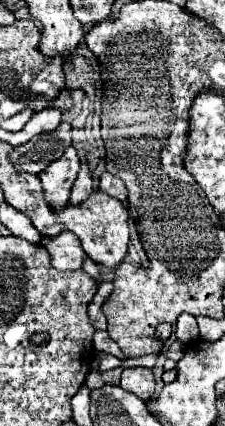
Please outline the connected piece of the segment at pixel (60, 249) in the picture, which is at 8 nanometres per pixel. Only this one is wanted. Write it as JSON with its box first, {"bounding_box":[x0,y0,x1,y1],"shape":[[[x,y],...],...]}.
{"bounding_box":[40,231,86,269],"shape":[[[62,231],[62,235],[56,237],[42,237],[40,245],[50,253],[54,269],[80,269],[82,259],[86,257],[80,247],[80,239],[70,231]]]}

